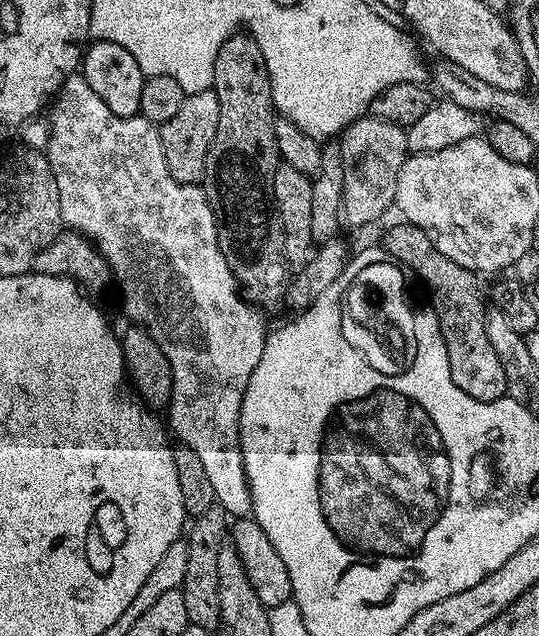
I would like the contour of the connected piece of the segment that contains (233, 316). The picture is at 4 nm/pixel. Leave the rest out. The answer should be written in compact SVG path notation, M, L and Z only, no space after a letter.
M75 72L64 80L64 84L58 89L49 110L50 139L44 153L46 159L50 161L52 176L56 180L63 223L71 231L82 234L94 243L98 253L102 254L106 263L110 265L110 272L116 286L118 282L118 290L122 293L123 312L130 317L131 323L146 327L152 340L156 340L156 344L160 344L160 352L164 352L164 356L168 356L168 364L172 364L172 396L168 407L168 413L170 413L168 426L173 437L181 445L192 448L192 452L196 452L197 458L203 462L204 473L208 475L208 481L212 483L215 503L222 506L231 519L247 517L253 511L252 492L244 472L244 456L240 448L238 421L244 392L248 388L248 380L252 376L252 372L256 372L256 364L260 364L260 356L264 352L268 326L262 323L261 316L257 314L259 311L240 293L238 280L232 272L232 268L228 268L228 260L224 260L218 243L218 222L214 219L214 209L211 208L210 201L206 199L205 189L194 184L178 182L172 176L172 172L168 172L168 164L164 160L164 148L158 135L159 127L155 123L149 122L148 119L141 116L121 118L113 114L108 108L108 104L104 104L104 100L100 100L100 96L96 96L96 92L92 92L92 88L88 88L86 79L82 77L81 73Z

